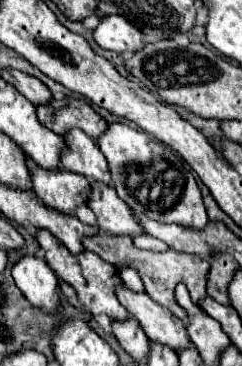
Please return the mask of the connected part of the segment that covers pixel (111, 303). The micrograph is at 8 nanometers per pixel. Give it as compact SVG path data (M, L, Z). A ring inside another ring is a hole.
M37 230L37 242L45 250L45 260L47 260L49 268L63 282L67 282L75 288L79 302L93 316L107 314L111 320L127 320L129 318L129 312L119 304L119 300L115 296L115 288L121 284L121 278L119 278L119 270L113 264L101 260L95 252L83 252L83 256L71 256L67 252L67 248L59 240L55 240L55 236L51 236L51 232L47 232L47 230Z

